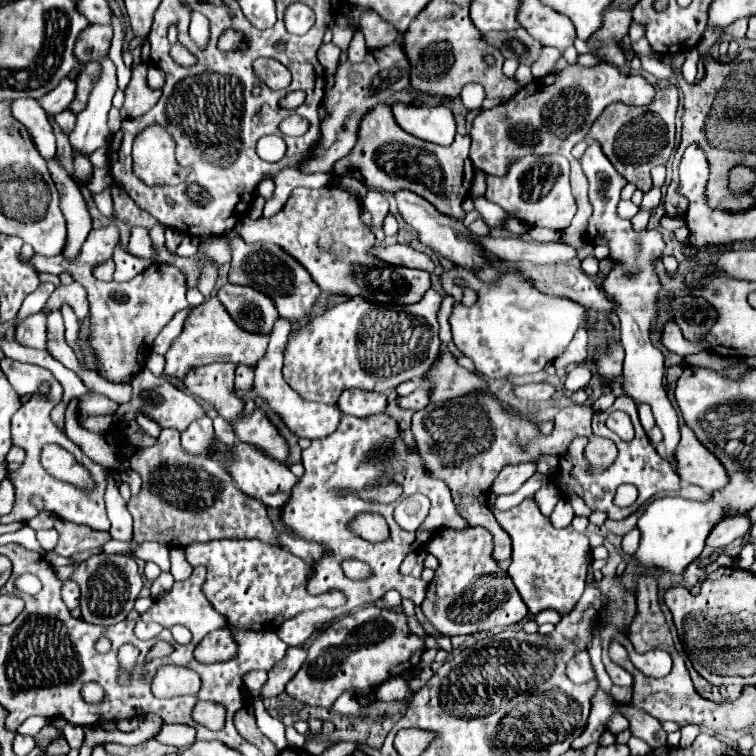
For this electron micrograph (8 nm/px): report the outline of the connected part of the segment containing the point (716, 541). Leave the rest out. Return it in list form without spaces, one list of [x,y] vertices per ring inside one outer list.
[[[746,516],[720,520],[710,532],[710,548],[724,548],[734,540],[746,536],[748,530],[750,530],[750,520],[746,520]]]

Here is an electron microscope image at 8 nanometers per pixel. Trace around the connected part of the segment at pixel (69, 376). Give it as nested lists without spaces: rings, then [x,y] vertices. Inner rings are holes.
[[[52,358],[52,362],[46,364],[46,368],[48,368],[48,370],[50,370],[58,380],[60,380],[60,384],[64,386],[62,399],[54,408],[54,412],[52,412],[52,420],[58,422],[58,424],[62,426],[62,424],[64,424],[65,411],[70,400],[72,400],[72,398],[86,396],[86,394],[90,394],[90,390],[84,386],[84,382],[82,382],[82,380],[80,380],[72,370],[64,368],[58,360]]]

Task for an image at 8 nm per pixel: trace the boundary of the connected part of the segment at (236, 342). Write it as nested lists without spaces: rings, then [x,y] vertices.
[[[210,296],[198,308],[194,308],[186,318],[182,334],[174,340],[172,348],[166,354],[166,374],[184,378],[186,370],[210,362],[234,362],[234,364],[254,366],[264,356],[266,346],[268,346],[268,336],[258,336],[240,330],[238,324],[230,320],[226,308],[222,308],[218,298]]]

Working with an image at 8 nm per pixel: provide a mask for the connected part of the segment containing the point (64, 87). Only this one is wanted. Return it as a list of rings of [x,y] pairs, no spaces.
[[[62,80],[62,84],[58,84],[58,88],[54,88],[52,92],[48,92],[40,102],[40,106],[48,112],[48,114],[58,114],[68,110],[70,102],[76,96],[76,80]]]

